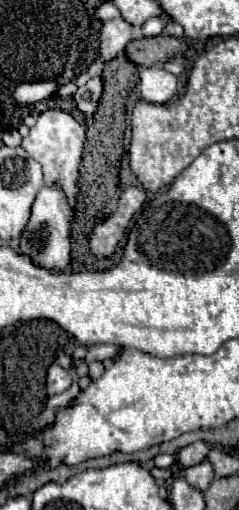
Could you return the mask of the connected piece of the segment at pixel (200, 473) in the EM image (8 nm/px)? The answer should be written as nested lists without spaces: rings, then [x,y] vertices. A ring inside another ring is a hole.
[[[203,461],[203,463],[195,465],[195,467],[185,469],[185,471],[183,471],[183,477],[185,477],[185,481],[187,481],[193,489],[199,489],[199,491],[203,493],[203,491],[211,485],[211,481],[213,481],[213,467],[211,467],[209,461]]]

